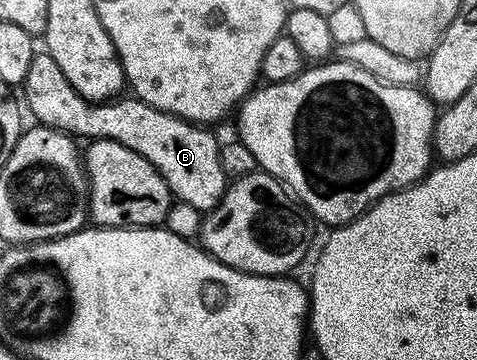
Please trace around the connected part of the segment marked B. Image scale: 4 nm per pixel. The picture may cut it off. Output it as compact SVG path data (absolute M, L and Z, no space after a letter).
M47 52L34 53L31 68L27 68L24 90L24 105L27 110L29 105L30 112L37 117L34 119L40 125L72 134L77 140L115 140L131 148L131 152L139 152L139 156L143 156L143 160L147 160L147 164L151 164L159 176L163 176L169 193L176 201L208 212L217 207L225 194L227 179L219 160L221 142L209 131L212 129L163 112L136 96L118 96L107 102L88 102L79 96L79 92L75 92L75 88L71 88L71 80L63 76L59 64L55 64Z

